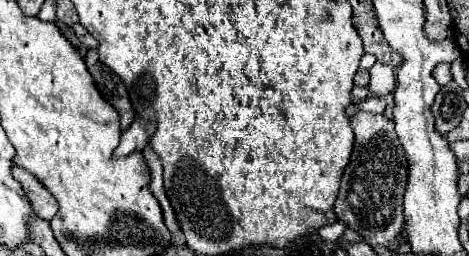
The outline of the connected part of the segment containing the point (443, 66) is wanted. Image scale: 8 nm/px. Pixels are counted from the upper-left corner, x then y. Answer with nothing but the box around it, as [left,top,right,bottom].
[432,63,453,85]

